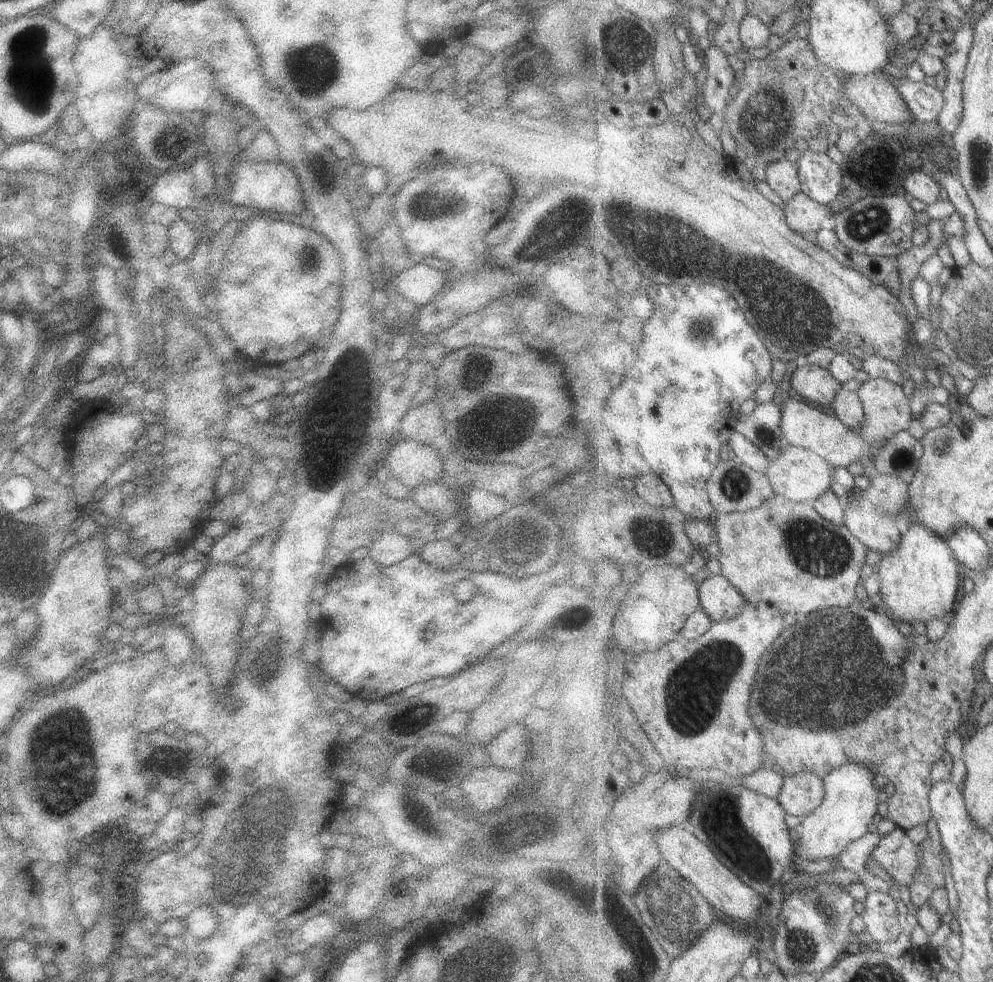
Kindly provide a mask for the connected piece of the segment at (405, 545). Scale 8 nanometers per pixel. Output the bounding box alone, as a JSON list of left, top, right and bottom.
[370,533,413,566]

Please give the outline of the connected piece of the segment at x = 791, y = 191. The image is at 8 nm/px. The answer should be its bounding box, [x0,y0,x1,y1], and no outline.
[767,158,803,202]

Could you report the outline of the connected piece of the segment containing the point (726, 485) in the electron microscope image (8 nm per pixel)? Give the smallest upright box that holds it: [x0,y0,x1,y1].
[707,458,775,515]

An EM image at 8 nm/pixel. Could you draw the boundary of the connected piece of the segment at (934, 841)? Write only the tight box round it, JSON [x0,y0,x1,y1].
[910,818,946,907]

